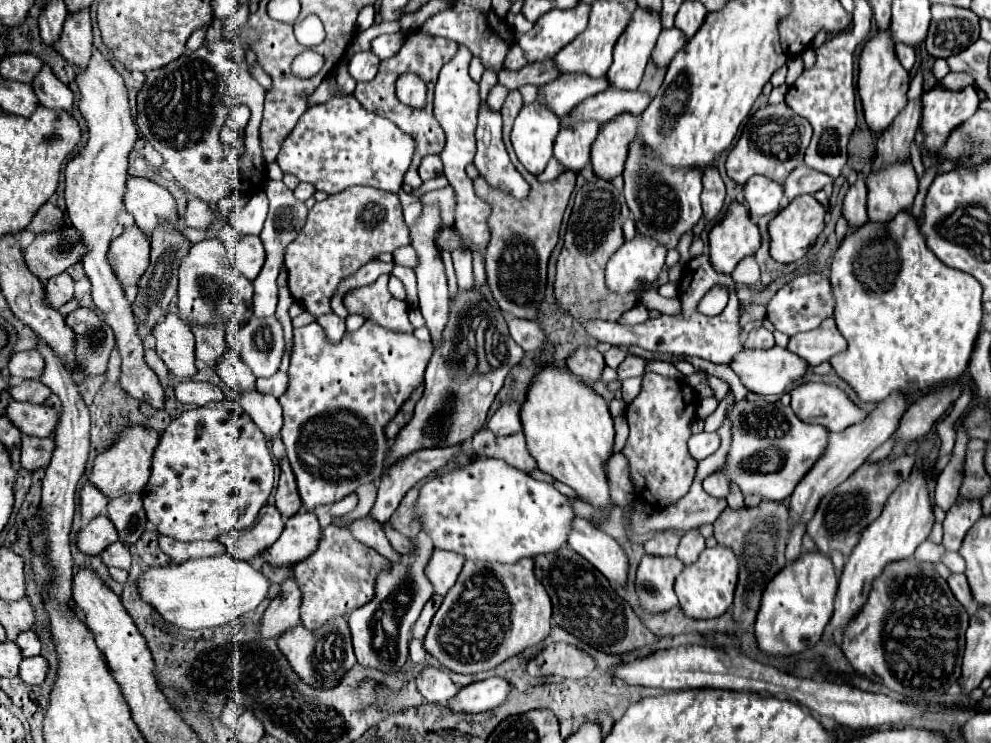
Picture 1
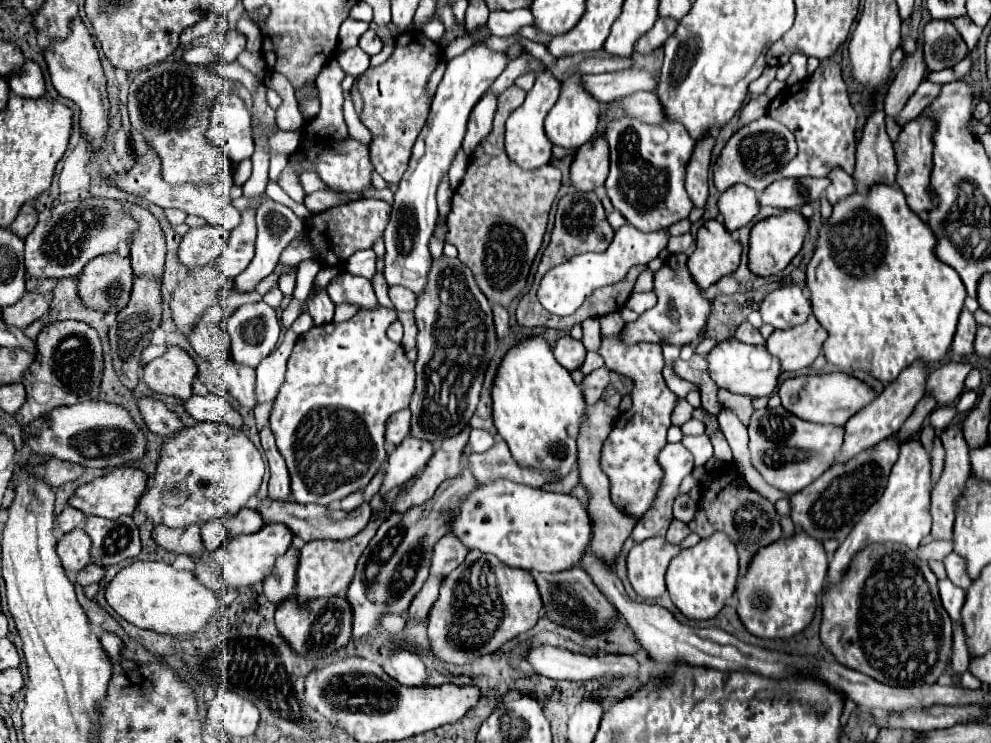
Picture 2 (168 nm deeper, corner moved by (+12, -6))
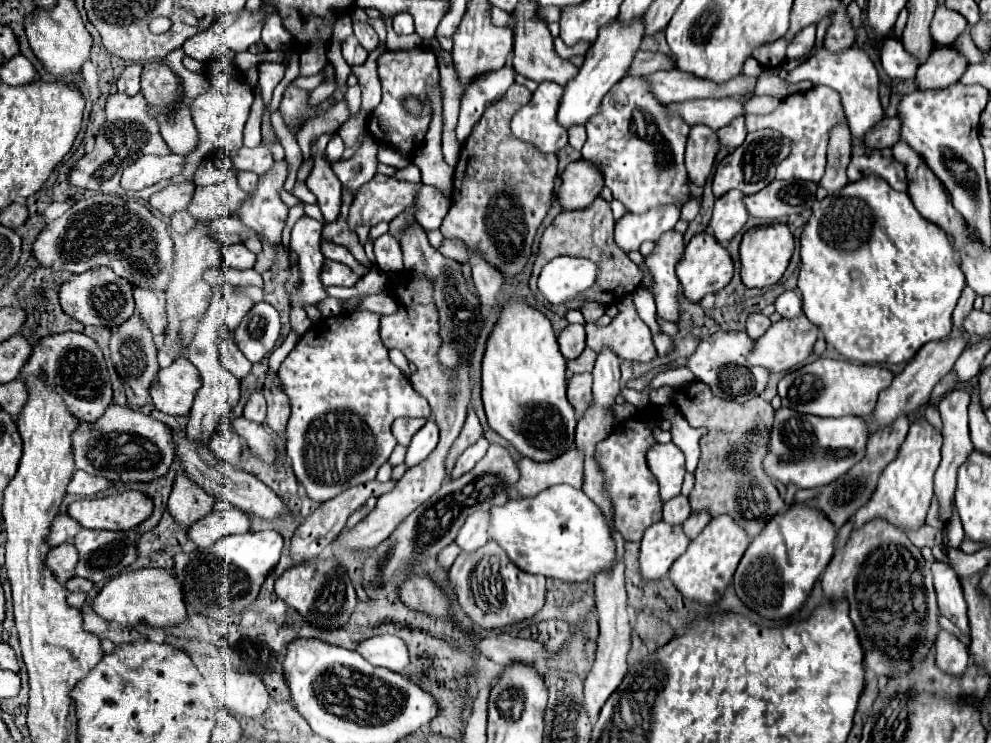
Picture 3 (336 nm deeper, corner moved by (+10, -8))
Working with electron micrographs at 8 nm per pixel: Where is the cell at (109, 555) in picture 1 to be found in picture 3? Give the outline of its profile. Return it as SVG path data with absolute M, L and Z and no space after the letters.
M74 576L74 578L70 578L68 582L64 582L64 588L68 590L68 592L90 592L92 590L92 582L90 580L84 580L84 578L78 578L78 576Z

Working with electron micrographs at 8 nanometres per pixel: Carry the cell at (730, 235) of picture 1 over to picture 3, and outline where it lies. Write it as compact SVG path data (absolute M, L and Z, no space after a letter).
M700 232L700 234L692 236L692 240L688 242L688 246L682 254L682 260L676 264L676 274L678 274L678 280L682 284L684 296L690 302L700 302L706 294L722 290L732 280L734 264L732 264L728 250L722 248L718 242L714 242L714 236Z

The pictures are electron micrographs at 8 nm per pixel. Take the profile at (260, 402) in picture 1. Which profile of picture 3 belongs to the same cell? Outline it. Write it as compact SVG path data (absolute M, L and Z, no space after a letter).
M226 334L226 336L220 338L218 350L220 350L220 362L222 362L222 366L228 368L238 380L244 380L250 374L252 362L238 350L232 334Z

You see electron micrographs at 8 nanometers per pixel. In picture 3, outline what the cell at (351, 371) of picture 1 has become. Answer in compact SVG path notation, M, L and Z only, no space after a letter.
M366 310L322 318L312 324L280 366L280 380L292 406L292 414L286 424L286 456L292 460L294 474L306 488L306 494L316 502L326 502L350 486L376 478L378 468L390 458L396 446L390 432L396 418L428 418L432 414L426 398L422 398L410 386L410 380L390 362L388 348L382 344L378 334L378 326L380 314Z

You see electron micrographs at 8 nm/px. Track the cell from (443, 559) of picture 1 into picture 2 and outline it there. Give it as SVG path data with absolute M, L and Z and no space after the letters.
M444 536L436 542L432 560L430 560L430 574L432 576L448 576L452 570L456 570L468 554L468 548L464 548L454 536Z

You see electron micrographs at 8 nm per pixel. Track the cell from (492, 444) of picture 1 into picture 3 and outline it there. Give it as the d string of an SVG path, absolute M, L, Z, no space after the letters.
M572 448L550 462L534 462L530 458L522 458L518 462L520 480L514 484L514 490L510 490L510 498L532 498L534 494L540 494L542 490L556 484L570 484L580 488L584 478L582 456L582 450Z

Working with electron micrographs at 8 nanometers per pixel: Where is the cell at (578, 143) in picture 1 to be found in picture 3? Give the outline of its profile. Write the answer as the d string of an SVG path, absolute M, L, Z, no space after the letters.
M614 18L608 26L604 26L592 44L592 48L586 54L586 62L580 68L578 76L570 80L564 86L564 96L558 108L558 122L566 128L574 124L586 124L594 114L598 114L598 106L604 98L604 94L620 80L624 78L628 66L634 60L634 54L640 48L640 42L644 38L644 18L634 18L630 24L622 24L618 18Z

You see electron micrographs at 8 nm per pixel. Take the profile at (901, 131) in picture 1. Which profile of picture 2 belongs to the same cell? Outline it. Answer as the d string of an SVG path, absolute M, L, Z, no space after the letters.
M918 48L912 58L906 56L902 68L896 72L896 76L888 88L888 94L884 100L886 116L890 116L892 120L898 120L902 108L906 106L910 96L916 92L916 88L924 80L924 74L926 74L926 64L922 58L922 48Z

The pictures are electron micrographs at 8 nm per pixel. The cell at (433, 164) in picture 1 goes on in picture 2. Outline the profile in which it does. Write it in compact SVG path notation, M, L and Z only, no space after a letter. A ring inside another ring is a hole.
M480 44L468 48L462 56L448 60L444 78L432 100L428 120L414 144L410 166L398 184L398 192L394 194L396 202L392 206L390 222L384 230L384 244L386 244L384 278L388 284L402 284L408 290L412 290L416 296L420 296L426 290L428 274L432 268L432 254L428 244L434 226L438 222L436 190L442 178L448 174L450 164L462 146L462 138L472 108L486 94L492 82L502 74L506 64L508 60L504 52L490 52L486 46ZM442 140L450 140L450 144Z

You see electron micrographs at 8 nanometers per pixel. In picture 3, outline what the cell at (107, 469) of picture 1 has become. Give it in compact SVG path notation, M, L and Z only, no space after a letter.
M114 492L102 500L80 498L68 506L68 516L88 530L130 530L142 524L154 506L140 492Z

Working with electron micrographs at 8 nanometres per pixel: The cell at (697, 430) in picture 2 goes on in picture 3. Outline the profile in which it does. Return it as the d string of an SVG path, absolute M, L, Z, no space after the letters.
M694 380L674 390L672 404L692 428L704 428L700 438L700 462L694 472L694 488L690 492L692 510L708 508L712 516L730 514L748 534L754 538L766 520L784 508L776 486L762 468L762 460L768 454L768 440L774 422L774 408L760 396L748 402L734 402L714 398L712 390Z

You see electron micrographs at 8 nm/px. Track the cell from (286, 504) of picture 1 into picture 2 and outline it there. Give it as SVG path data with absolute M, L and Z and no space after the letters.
M266 426L260 432L260 440L262 440L262 448L270 466L270 482L268 482L268 498L270 500L278 500L278 502L288 502L290 498L290 476L284 464L284 458L280 456L276 444L274 444L274 436L270 432L270 428Z

